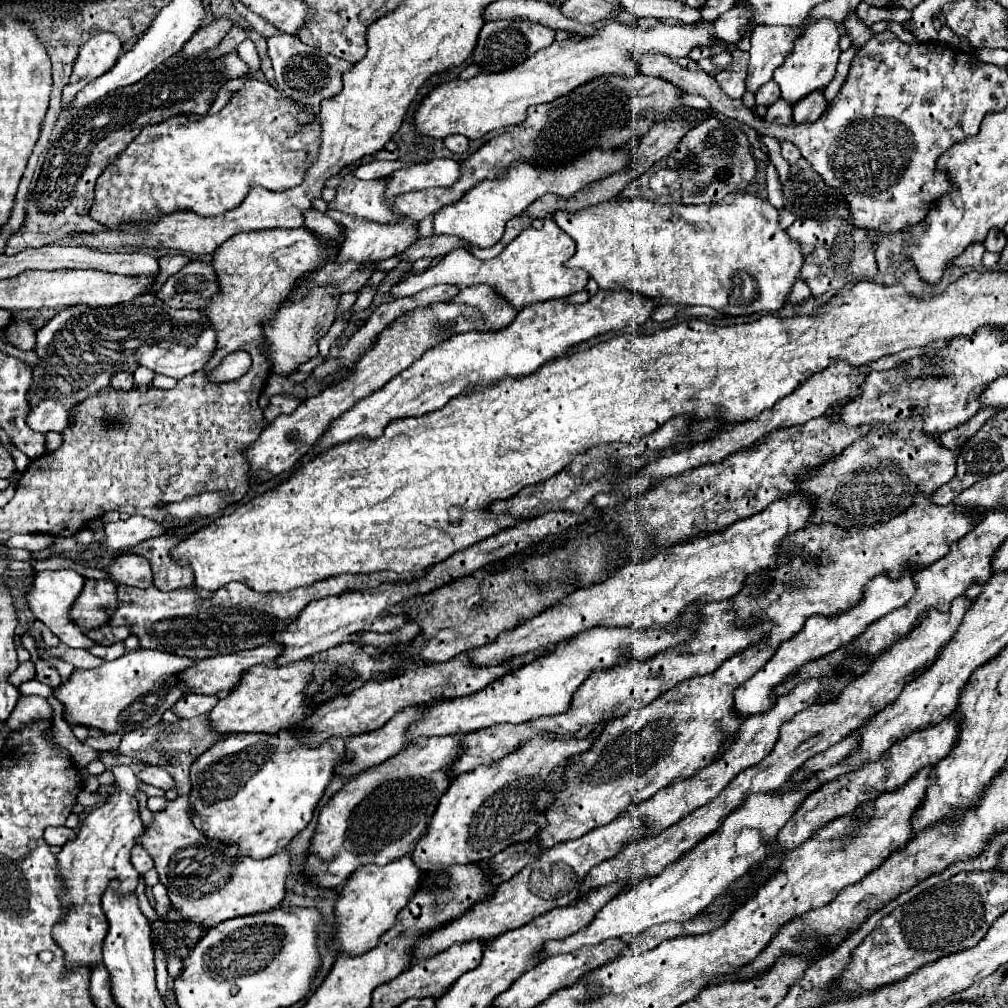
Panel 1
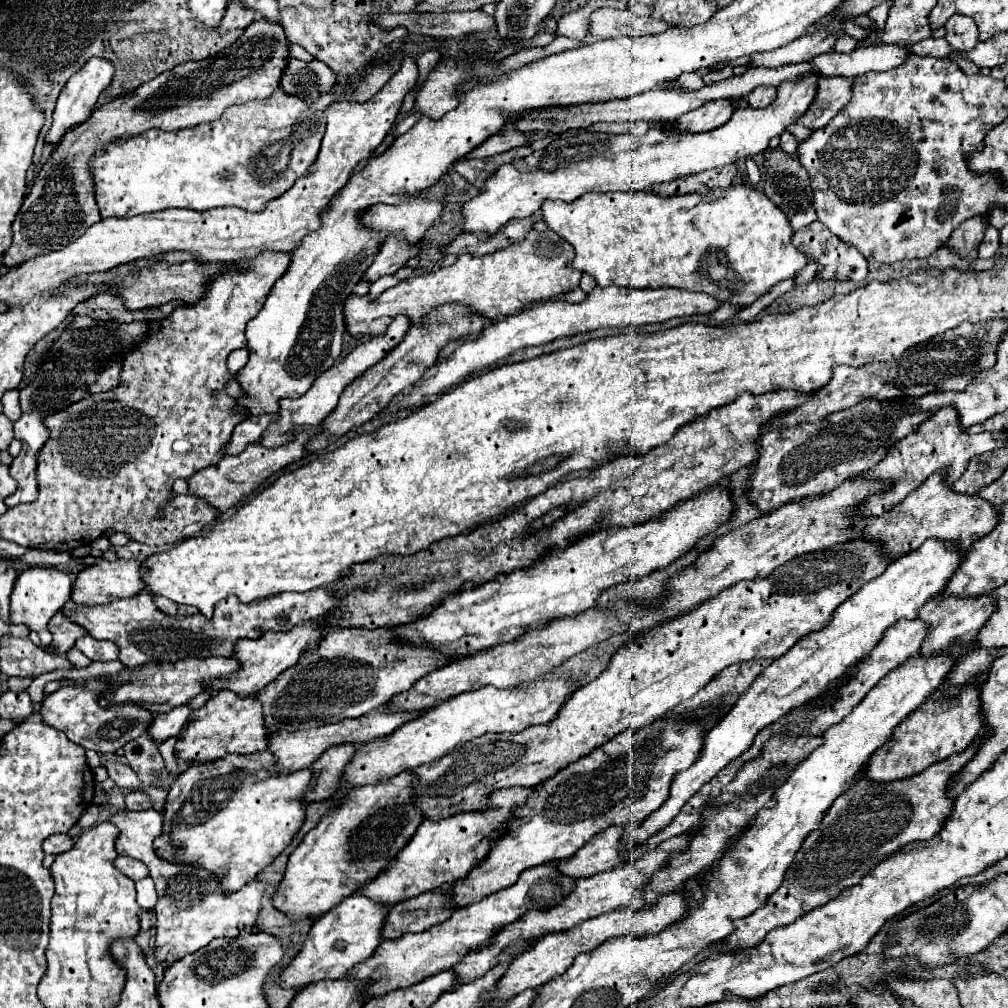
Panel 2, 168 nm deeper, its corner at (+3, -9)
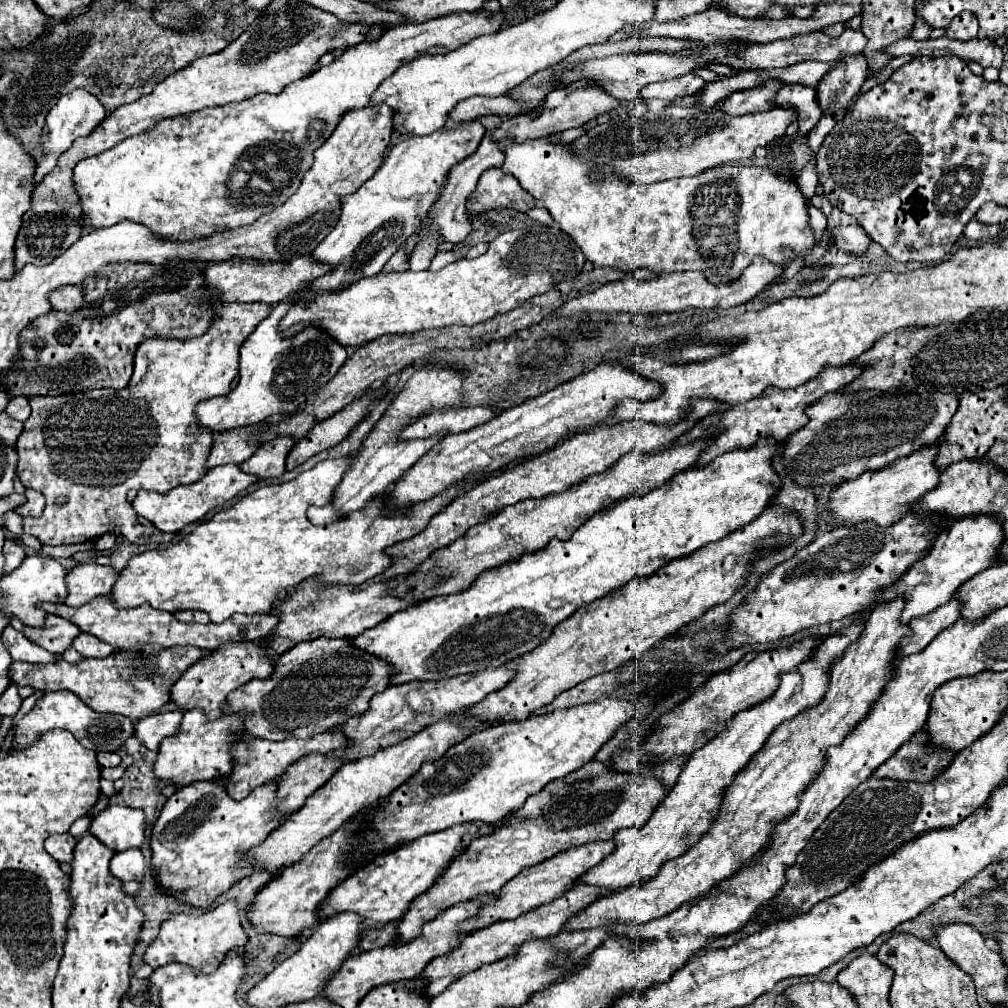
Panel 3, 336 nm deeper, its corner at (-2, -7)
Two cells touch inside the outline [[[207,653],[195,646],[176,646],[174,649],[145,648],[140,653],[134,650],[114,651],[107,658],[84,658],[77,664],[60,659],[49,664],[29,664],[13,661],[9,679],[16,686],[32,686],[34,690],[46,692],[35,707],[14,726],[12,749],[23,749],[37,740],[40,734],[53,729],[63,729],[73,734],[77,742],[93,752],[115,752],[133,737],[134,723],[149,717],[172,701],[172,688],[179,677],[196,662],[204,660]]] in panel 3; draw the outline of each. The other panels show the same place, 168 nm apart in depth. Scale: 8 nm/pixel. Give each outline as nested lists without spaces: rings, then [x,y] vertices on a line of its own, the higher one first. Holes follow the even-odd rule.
[[[188,645],[174,649],[145,648],[140,653],[134,653],[131,649],[118,650],[107,658],[84,658],[77,664],[62,659],[49,664],[13,661],[9,679],[18,687],[32,686],[42,692],[69,690],[97,712],[124,714],[137,723],[172,701],[175,682],[190,666],[204,660],[206,655],[206,651]]]
[[[69,690],[46,692],[35,707],[14,726],[12,749],[23,749],[37,740],[40,734],[53,729],[63,729],[73,734],[77,742],[93,752],[115,752],[133,737],[135,731],[132,719],[124,714],[102,713],[84,704],[83,700]]]

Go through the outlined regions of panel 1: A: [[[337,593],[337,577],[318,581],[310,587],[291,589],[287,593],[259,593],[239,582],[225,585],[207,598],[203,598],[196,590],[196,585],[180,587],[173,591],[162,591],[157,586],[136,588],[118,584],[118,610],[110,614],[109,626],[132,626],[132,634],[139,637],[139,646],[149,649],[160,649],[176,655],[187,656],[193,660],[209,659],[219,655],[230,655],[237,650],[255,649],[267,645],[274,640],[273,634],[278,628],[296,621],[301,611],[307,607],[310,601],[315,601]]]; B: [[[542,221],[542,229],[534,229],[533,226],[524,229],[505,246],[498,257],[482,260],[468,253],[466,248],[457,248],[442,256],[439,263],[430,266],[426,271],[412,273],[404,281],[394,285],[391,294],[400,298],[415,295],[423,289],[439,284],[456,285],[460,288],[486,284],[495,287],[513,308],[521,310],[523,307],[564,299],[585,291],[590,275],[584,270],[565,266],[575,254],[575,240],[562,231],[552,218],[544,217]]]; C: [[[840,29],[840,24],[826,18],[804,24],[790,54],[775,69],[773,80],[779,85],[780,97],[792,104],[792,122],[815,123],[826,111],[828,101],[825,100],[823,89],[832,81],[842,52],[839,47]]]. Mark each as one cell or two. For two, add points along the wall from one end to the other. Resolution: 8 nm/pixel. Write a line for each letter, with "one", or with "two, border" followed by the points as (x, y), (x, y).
A: one
B: one
C: two, border (822, 90), (813, 90), (792, 104)

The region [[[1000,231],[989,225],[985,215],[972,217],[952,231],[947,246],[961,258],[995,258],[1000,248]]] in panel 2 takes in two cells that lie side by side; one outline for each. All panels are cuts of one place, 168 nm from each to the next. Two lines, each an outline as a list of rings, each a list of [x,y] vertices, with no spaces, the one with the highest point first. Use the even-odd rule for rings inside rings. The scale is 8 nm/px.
[[[978,215],[964,221],[955,228],[955,231],[952,231],[947,246],[961,258],[975,260],[978,256],[977,247],[984,238],[988,225],[985,215]]]
[[[988,225],[984,238],[977,247],[977,258],[995,258],[1000,245],[1000,231]]]

